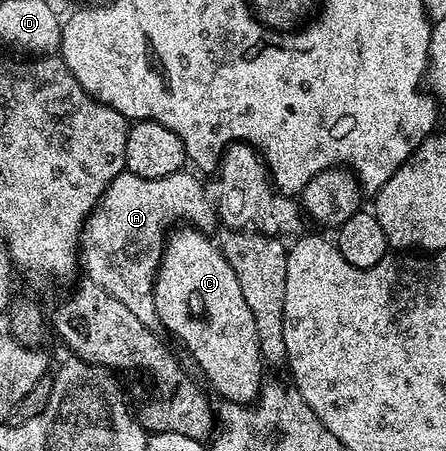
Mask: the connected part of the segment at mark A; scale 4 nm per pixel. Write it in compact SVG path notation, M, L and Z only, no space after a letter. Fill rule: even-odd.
M182 172L171 176L159 176L155 180L147 180L143 176L131 173L120 174L111 180L111 184L101 194L97 206L90 211L81 229L79 243L79 262L86 270L88 281L99 284L115 300L120 300L134 316L139 316L149 330L157 330L159 323L155 304L153 303L153 279L157 276L157 265L165 249L165 239L171 228L178 224L188 224L202 232L208 231L209 225L214 225L215 211L212 202L207 197L206 187L201 186L202 179L196 173Z

